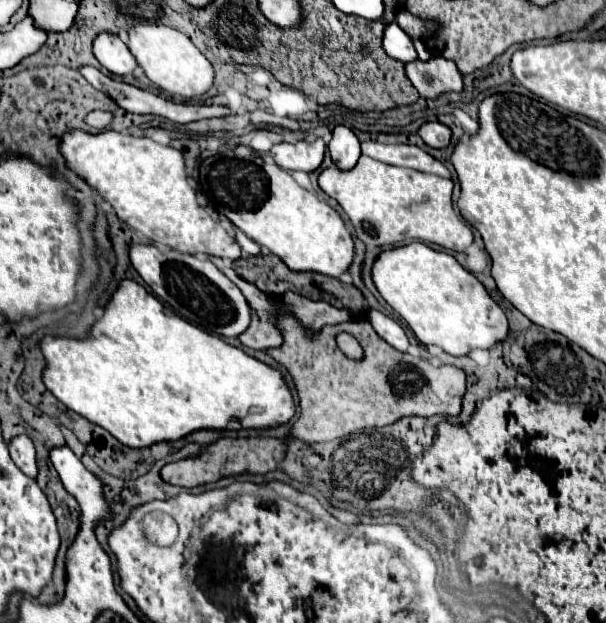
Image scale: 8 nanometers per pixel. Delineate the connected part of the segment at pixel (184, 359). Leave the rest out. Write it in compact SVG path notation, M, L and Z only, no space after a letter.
M133 280L119 282L103 308L103 316L89 328L83 340L43 336L41 352L47 362L43 370L47 390L69 410L103 426L131 448L145 448L161 440L179 440L199 428L269 428L287 422L295 414L293 398L281 372L179 318Z

